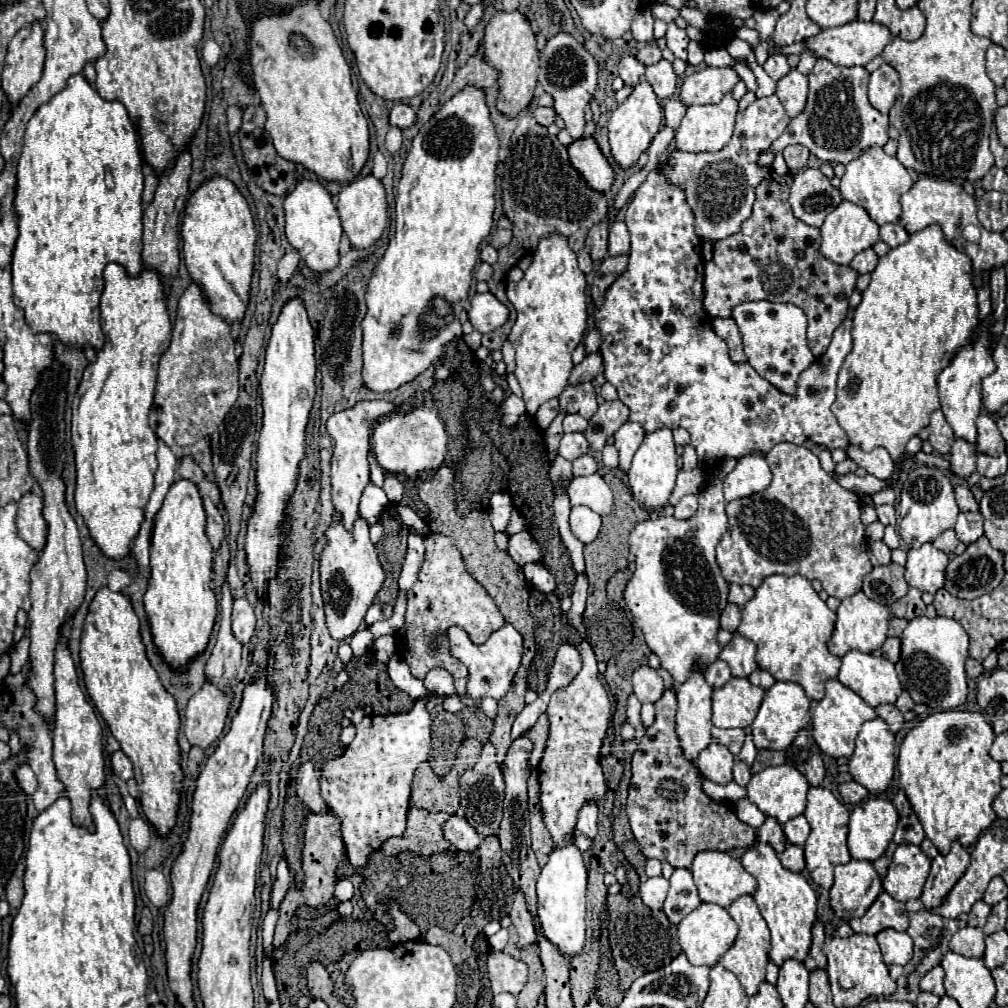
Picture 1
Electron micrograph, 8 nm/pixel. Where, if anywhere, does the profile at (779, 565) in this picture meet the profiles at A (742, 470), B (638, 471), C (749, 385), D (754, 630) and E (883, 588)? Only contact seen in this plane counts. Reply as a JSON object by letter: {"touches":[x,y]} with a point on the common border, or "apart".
{"A":{"touches":[760,490]},"B":"apart","C":{"touches":[787,442]},"D":{"touches":[786,575]},"E":{"touches":[865,576]}}

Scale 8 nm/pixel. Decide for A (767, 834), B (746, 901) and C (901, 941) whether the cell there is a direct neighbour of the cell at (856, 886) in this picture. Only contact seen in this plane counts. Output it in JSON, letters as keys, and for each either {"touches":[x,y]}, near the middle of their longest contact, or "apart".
{"A":"apart","B":"apart","C":"apart"}

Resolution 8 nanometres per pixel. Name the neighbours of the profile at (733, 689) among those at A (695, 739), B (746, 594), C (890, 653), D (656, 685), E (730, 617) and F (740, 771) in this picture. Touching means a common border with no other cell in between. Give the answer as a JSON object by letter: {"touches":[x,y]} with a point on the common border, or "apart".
{"A":{"touches":[712,707]},"B":"apart","C":"apart","D":"apart","E":"apart","F":"apart"}

